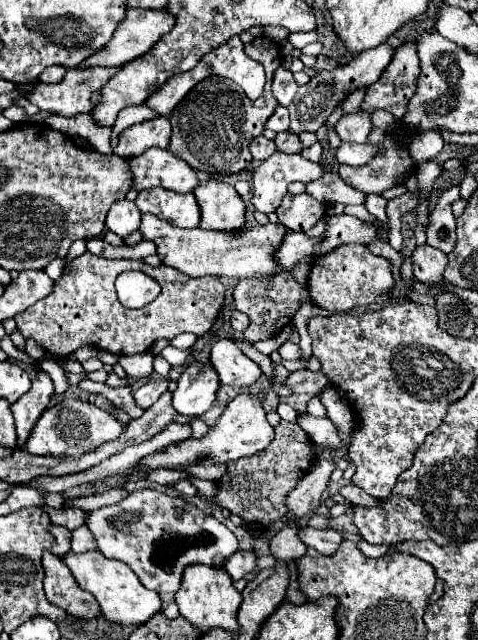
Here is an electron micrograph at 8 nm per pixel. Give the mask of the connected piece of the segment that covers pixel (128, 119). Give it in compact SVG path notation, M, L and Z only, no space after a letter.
M131 105L131 107L125 107L119 111L117 119L115 119L115 125L113 125L111 135L111 147L117 146L117 136L120 135L125 129L129 129L131 125L139 123L139 121L145 121L145 119L153 119L157 117L157 113L149 111L147 105Z

